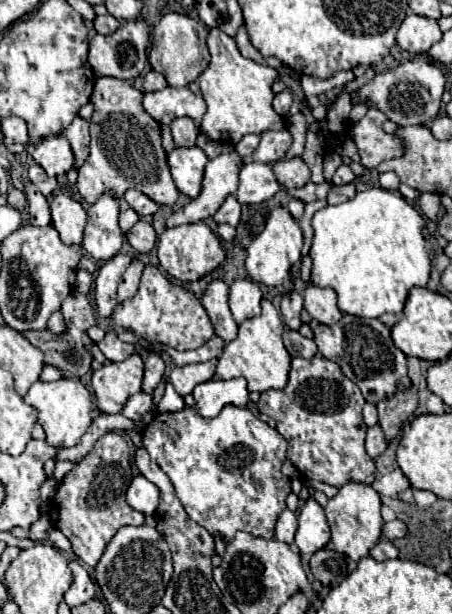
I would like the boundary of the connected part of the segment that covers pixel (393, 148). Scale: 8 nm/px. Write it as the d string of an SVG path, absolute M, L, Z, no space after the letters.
M371 108L363 120L359 120L357 124L351 124L349 128L349 136L355 140L359 148L361 164L365 168L375 168L379 162L401 156L405 152L405 146L401 144L401 140L381 130L381 124L385 120L387 120L385 114Z

